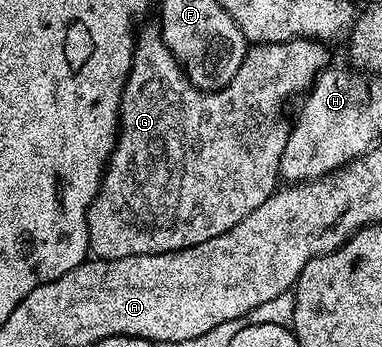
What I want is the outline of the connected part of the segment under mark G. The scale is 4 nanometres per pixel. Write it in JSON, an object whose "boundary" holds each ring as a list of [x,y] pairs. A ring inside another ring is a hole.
{"boundary":[[[158,27],[147,28],[138,33],[135,41],[135,53],[131,63],[131,73],[123,87],[123,101],[119,107],[119,138],[115,142],[115,149],[111,151],[111,158],[103,174],[103,185],[99,187],[99,194],[91,203],[91,209],[87,215],[89,226],[90,251],[100,260],[116,260],[117,258],[129,258],[141,254],[161,254],[162,252],[180,252],[182,248],[192,248],[201,242],[209,242],[209,238],[217,238],[225,234],[241,218],[253,214],[261,202],[265,202],[281,184],[279,167],[283,162],[287,138],[289,135],[289,120],[283,117],[283,107],[287,100],[302,97],[310,89],[311,85],[319,79],[319,73],[328,67],[331,56],[327,53],[328,45],[314,38],[300,38],[281,42],[280,44],[256,44],[248,47],[247,57],[241,70],[233,78],[231,84],[220,88],[218,92],[202,92],[191,83],[187,73],[179,59],[167,49],[167,43],[163,40],[162,31]]]}

